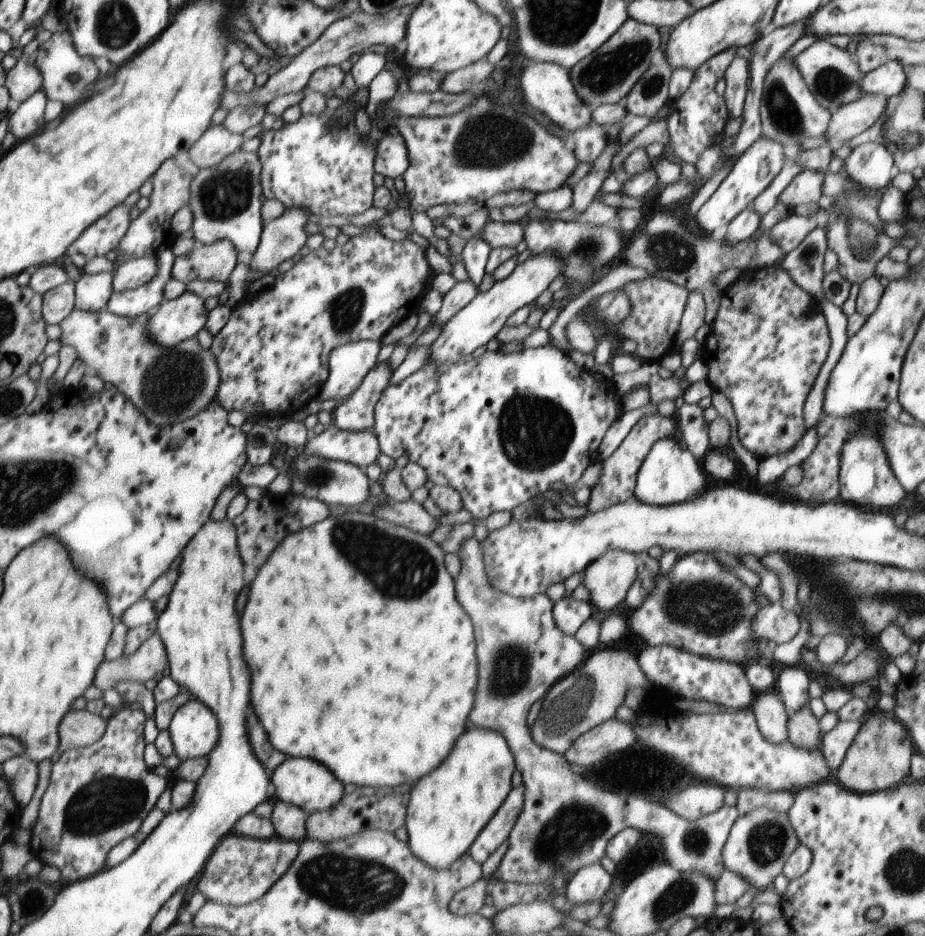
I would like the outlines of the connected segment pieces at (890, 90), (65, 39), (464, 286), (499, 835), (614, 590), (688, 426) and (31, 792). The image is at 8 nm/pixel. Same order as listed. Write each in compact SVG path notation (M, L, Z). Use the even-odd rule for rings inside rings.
M887 61L881 66L867 71L859 80L863 93L889 98L897 96L905 86L902 65L897 61Z
M68 30L53 33L38 50L38 56L35 61L39 72L43 74L43 89L49 96L49 100L61 100L67 108L77 106L83 96L87 86L95 84L99 80L99 66L95 64L92 56L83 56L75 48L73 35Z
M469 279L456 281L442 296L439 310L433 316L434 323L442 326L466 304L469 304L477 293L475 286L471 284Z
M523 784L509 790L501 806L469 845L468 854L473 861L483 864L499 844L508 838L517 816L521 814L521 808L523 808Z
M611 550L603 552L602 556L595 558L583 572L580 573L580 581L587 592L590 592L589 602L595 604L598 611L617 611L623 608L623 600L629 586L633 584L635 580L635 570L637 570L635 564L635 555L619 550Z
M684 402L675 415L681 429L681 445L694 454L695 460L701 461L711 448L703 410L697 404Z
M29 756L16 757L14 761L1 764L2 777L11 784L11 792L19 806L27 806L37 792L39 784L39 770L37 762Z

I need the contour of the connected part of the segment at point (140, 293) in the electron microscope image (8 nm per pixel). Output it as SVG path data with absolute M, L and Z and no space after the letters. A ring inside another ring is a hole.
M169 248L158 257L158 260L159 272L149 284L136 289L123 290L123 292L114 292L106 309L119 316L127 316L127 318L137 318L137 316L156 311L164 301L163 290L167 282L172 279L171 272L176 257Z

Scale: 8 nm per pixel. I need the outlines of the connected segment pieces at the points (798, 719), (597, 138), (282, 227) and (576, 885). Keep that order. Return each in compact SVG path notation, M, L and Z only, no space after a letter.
M803 704L801 710L787 713L787 736L795 748L803 748L807 752L815 750L819 744L819 727L817 719L809 710L808 704Z
M594 121L587 128L570 134L574 140L574 155L579 162L593 162L603 152L607 144L607 134L601 125Z
M291 206L279 218L265 222L258 251L252 256L250 278L257 272L275 274L281 262L300 254L309 237L305 225L311 214L307 208Z
M587 864L571 875L563 889L567 904L585 904L604 900L611 886L611 875L601 864Z

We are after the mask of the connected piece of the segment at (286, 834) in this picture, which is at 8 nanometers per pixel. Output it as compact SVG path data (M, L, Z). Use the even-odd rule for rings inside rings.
M275 798L275 808L272 820L277 830L277 836L285 840L302 842L307 838L307 818L309 814L293 804L287 804Z

